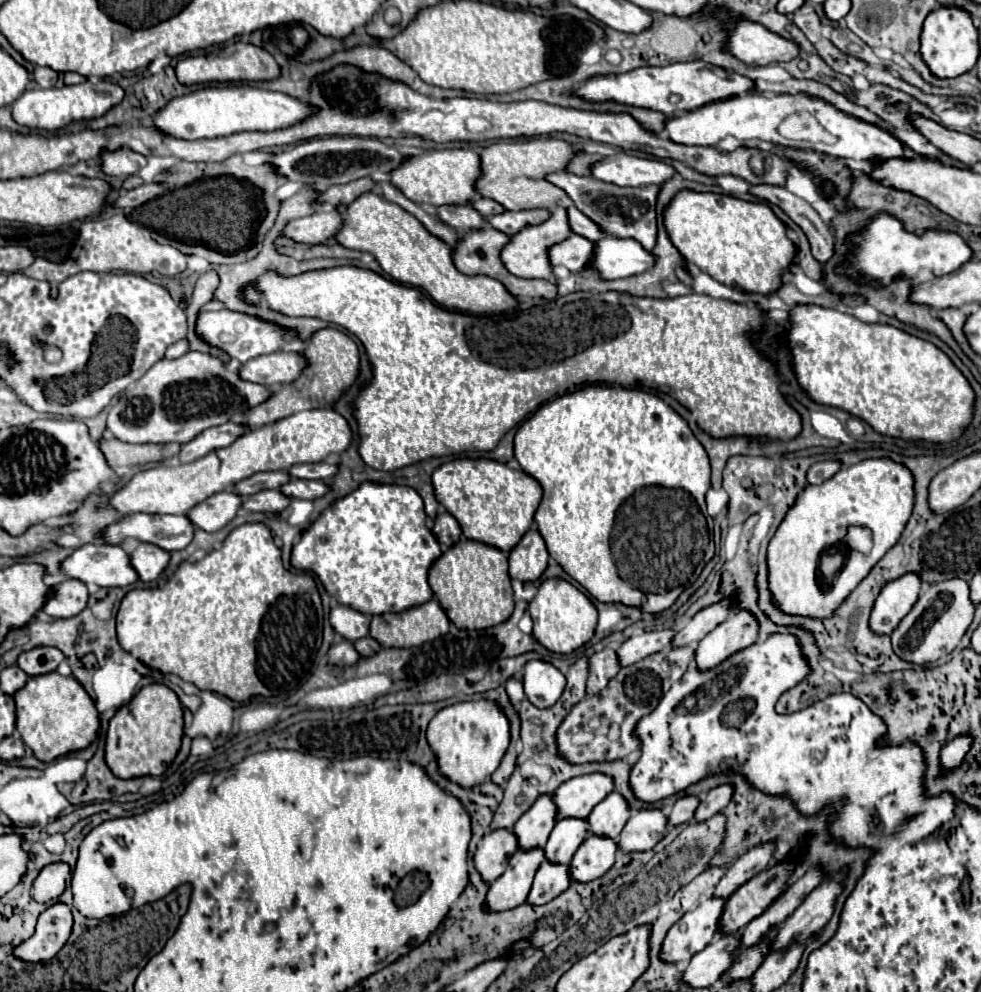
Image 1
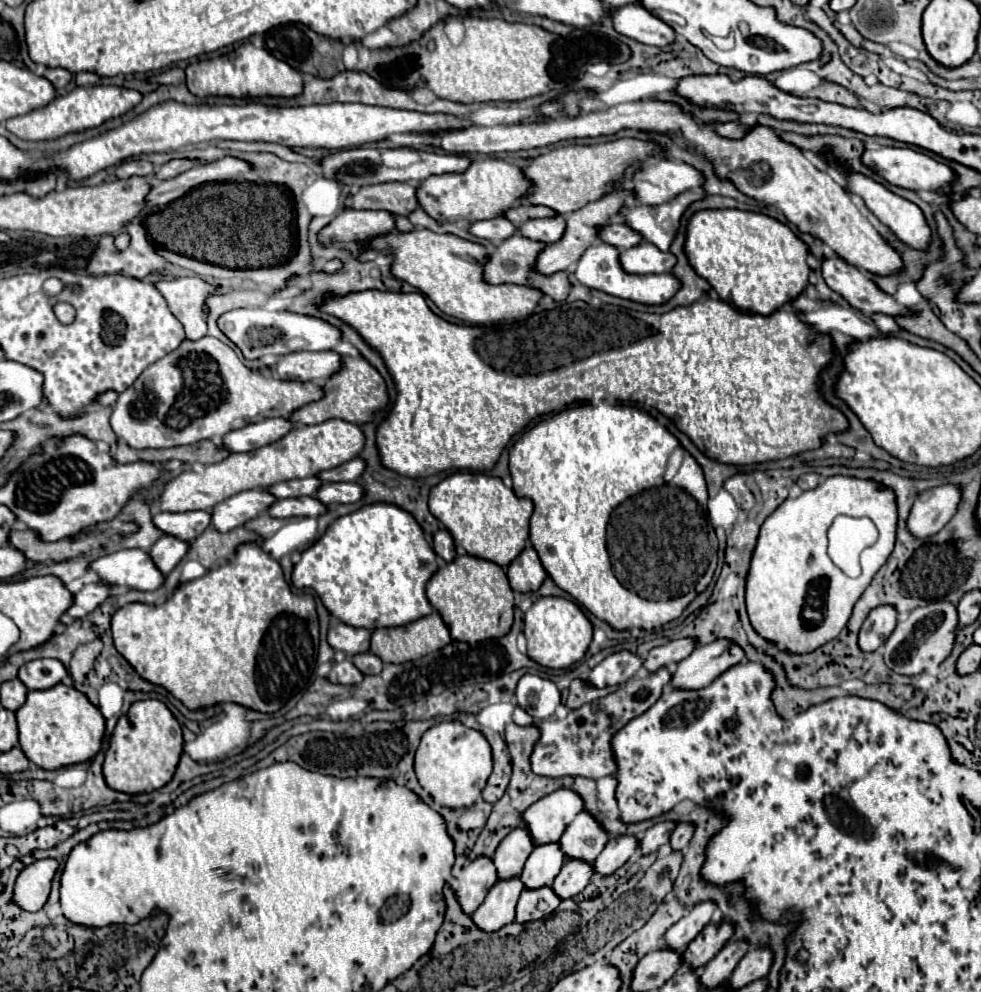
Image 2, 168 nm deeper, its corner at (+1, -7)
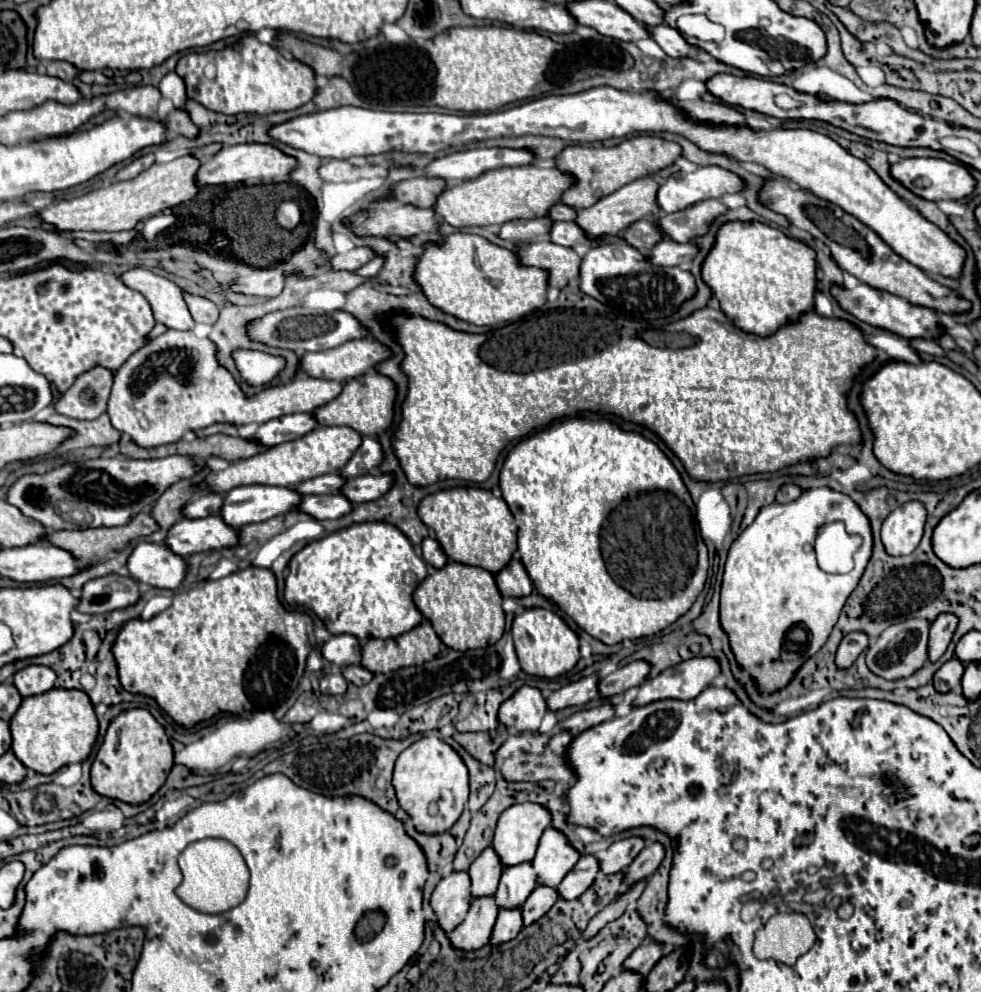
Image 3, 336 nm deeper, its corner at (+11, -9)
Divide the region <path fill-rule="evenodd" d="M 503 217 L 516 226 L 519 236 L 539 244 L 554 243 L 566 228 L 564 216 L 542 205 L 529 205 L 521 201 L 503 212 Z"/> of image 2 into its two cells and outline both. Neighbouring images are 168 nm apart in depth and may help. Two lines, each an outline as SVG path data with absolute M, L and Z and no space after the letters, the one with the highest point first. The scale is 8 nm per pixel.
M523 201L503 212L503 217L506 217L507 221L511 221L515 226L528 219L553 217L553 215L557 214L550 208L542 205L529 205Z
M562 215L553 217L528 219L516 226L516 233L519 236L527 237L531 241L538 241L539 244L554 243L562 237L566 228L566 221Z

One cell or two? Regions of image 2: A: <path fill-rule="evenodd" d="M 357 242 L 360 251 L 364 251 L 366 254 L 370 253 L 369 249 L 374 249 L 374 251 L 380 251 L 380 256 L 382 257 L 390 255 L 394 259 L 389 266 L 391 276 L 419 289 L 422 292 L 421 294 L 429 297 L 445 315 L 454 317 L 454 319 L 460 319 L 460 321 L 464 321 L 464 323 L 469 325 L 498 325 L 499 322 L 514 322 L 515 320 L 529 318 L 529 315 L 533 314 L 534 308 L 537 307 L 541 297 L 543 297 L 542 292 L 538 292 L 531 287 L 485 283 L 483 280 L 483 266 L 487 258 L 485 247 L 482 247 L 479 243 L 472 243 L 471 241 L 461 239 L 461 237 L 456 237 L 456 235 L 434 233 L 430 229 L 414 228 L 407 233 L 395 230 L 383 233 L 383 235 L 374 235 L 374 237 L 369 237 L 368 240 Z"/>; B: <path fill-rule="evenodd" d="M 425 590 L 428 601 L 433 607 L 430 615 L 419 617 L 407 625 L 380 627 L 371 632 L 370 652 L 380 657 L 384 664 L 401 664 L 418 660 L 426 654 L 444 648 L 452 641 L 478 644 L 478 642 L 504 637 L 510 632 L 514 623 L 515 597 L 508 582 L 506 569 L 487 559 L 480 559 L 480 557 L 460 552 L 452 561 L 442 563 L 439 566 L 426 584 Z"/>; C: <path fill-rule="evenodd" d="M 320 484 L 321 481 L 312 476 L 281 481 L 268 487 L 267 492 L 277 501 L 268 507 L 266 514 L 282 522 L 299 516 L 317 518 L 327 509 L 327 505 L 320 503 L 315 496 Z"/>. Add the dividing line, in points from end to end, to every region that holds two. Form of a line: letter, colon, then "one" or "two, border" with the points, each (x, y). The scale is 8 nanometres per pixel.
A: one
B: two, border (433, 610), (443, 620), (453, 640)
C: two, border (314, 496), (301, 495), (276, 499)

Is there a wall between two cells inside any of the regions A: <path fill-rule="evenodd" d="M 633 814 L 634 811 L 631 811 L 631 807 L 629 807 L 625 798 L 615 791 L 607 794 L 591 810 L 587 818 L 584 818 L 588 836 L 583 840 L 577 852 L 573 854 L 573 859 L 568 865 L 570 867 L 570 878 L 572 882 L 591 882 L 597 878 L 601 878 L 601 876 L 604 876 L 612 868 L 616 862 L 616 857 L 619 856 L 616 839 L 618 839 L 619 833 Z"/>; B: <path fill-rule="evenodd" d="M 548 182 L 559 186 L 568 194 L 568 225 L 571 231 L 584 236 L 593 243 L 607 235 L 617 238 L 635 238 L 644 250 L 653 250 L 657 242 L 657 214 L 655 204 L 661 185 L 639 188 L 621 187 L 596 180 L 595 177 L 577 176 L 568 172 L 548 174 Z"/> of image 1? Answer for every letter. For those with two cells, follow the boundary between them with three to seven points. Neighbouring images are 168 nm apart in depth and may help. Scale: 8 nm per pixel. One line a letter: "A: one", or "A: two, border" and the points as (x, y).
A: two, border (588, 834), (592, 833), (615, 839)
B: two, border (567, 200), (571, 200), (607, 234)

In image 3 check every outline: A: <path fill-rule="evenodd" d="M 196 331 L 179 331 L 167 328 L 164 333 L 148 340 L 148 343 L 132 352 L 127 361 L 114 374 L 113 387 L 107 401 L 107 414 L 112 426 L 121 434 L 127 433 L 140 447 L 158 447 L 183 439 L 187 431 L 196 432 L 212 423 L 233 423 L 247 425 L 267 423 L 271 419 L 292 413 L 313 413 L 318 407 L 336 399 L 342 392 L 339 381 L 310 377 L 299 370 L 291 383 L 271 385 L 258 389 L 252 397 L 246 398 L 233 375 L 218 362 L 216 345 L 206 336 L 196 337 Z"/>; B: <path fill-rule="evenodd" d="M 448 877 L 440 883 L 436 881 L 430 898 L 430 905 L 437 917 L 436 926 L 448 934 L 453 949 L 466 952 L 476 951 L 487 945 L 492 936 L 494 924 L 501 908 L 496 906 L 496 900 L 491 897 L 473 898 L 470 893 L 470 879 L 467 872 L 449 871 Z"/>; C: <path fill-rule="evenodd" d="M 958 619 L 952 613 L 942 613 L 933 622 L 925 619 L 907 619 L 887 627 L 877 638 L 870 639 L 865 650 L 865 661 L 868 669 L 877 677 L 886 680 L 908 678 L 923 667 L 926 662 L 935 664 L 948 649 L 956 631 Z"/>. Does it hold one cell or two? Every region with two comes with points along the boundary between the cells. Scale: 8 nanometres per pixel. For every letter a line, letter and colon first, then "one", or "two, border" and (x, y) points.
A: one
B: two, border (473, 898), (463, 919), (448, 934)
C: two, border (931, 622), (927, 635), (928, 661)

